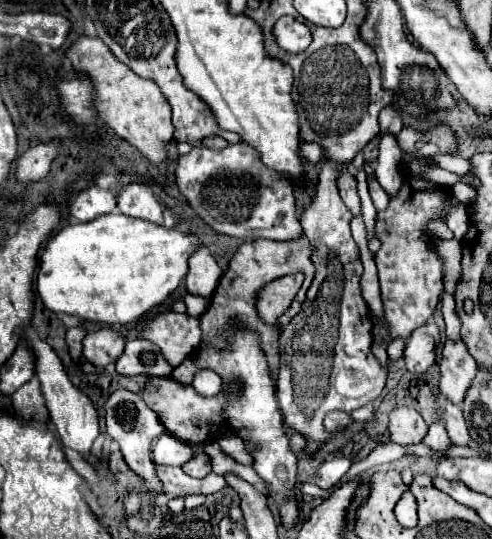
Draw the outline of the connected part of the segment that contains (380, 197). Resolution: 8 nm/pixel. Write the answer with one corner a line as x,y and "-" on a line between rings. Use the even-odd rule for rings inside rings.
368,178
368,188
370,188
370,196
372,196
372,202
374,202
376,210
378,210
378,212
386,210
390,198
388,198
388,194
382,190
382,186
380,186
378,182
374,182
372,178

